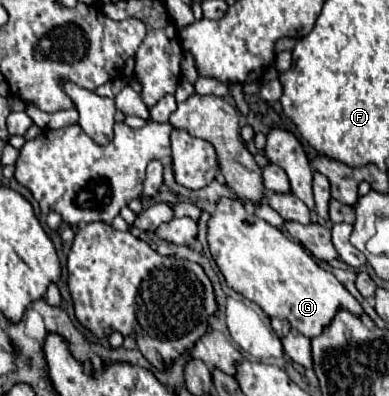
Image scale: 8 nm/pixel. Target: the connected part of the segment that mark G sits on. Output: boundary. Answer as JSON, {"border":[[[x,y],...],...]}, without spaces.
{"border":[[[217,200],[215,212],[207,222],[207,244],[227,286],[259,304],[267,316],[289,320],[291,326],[307,338],[319,336],[333,320],[337,308],[347,308],[357,316],[363,314],[359,302],[331,272],[323,270],[301,244],[287,238],[281,228],[247,212],[239,200]]]}

